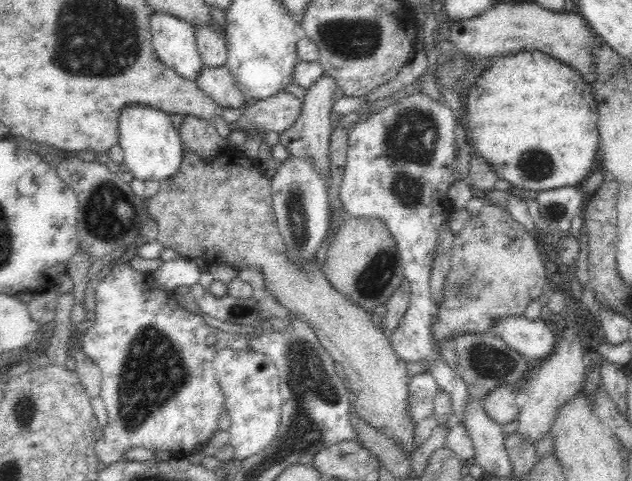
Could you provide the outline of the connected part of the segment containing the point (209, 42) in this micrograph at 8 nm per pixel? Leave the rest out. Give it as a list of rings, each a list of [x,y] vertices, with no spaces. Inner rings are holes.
[[[210,25],[194,27],[194,35],[198,52],[200,53],[203,65],[206,67],[222,67],[227,60],[227,45],[225,38]]]

